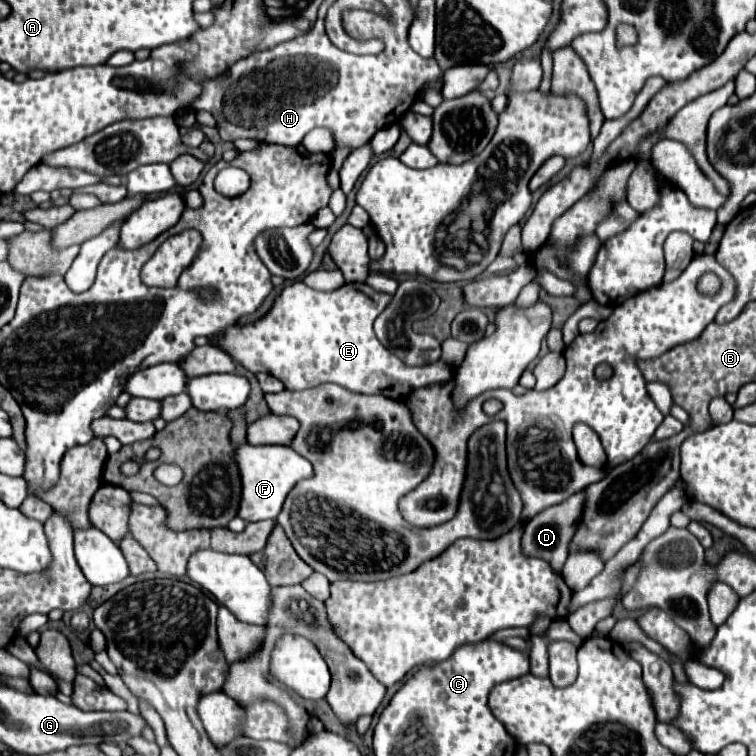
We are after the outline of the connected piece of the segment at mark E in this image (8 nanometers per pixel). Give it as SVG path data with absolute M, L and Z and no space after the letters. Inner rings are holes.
M293 282L279 292L271 310L263 318L243 326L239 324L229 326L217 338L217 346L225 350L227 354L231 354L233 360L241 364L245 370L253 374L267 372L279 378L289 390L305 390L325 382L335 382L353 392L385 394L389 398L405 400L405 396L415 388L451 380L455 366L449 366L445 362L435 362L421 368L409 368L409 366L403 366L403 362L399 362L399 358L377 340L373 332L373 320L381 314L381 310L385 310L389 300L391 300L389 294L375 292L367 284L345 284L335 292L317 292L305 286L303 282Z

